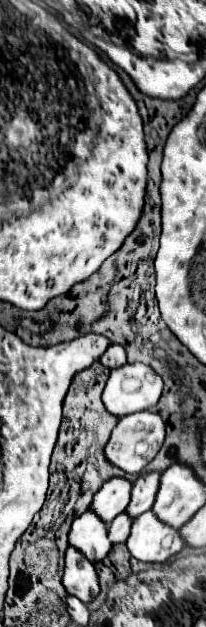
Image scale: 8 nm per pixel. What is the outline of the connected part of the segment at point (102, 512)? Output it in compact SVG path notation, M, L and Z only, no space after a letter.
M113 477L93 497L91 511L111 523L113 517L127 509L127 501L131 501L131 481L125 477Z

